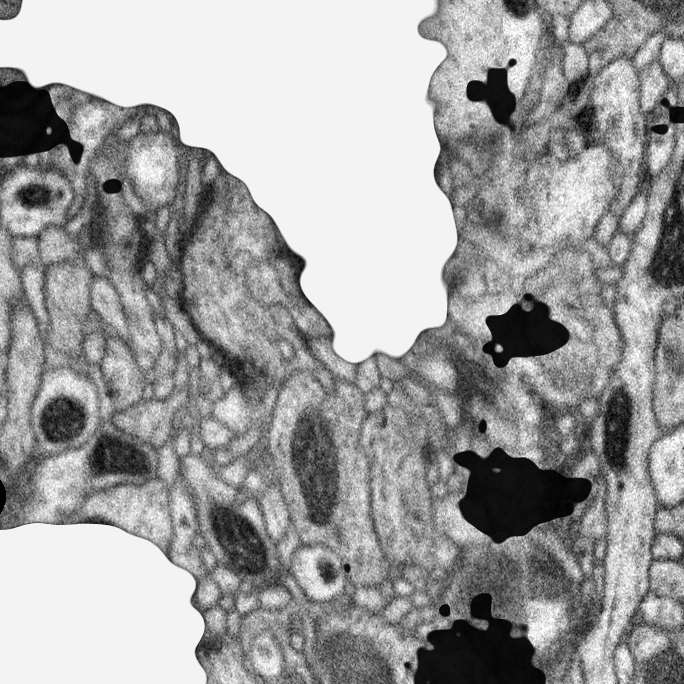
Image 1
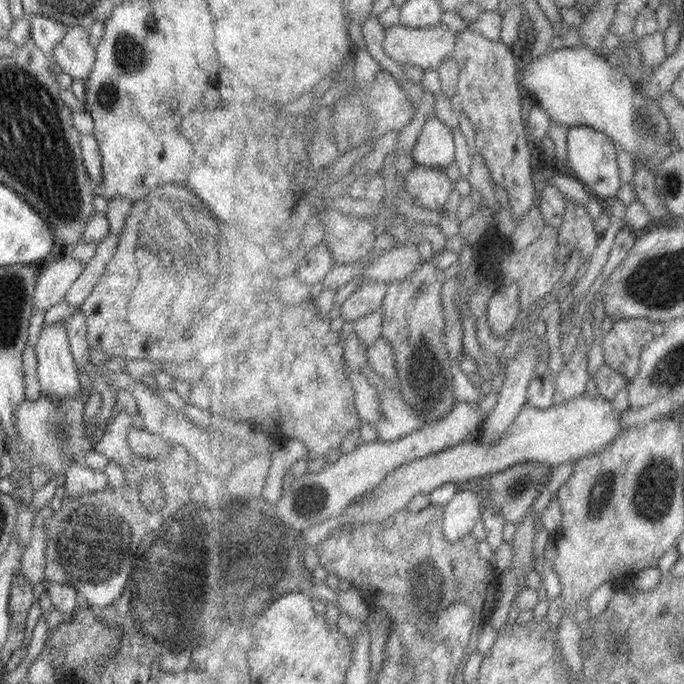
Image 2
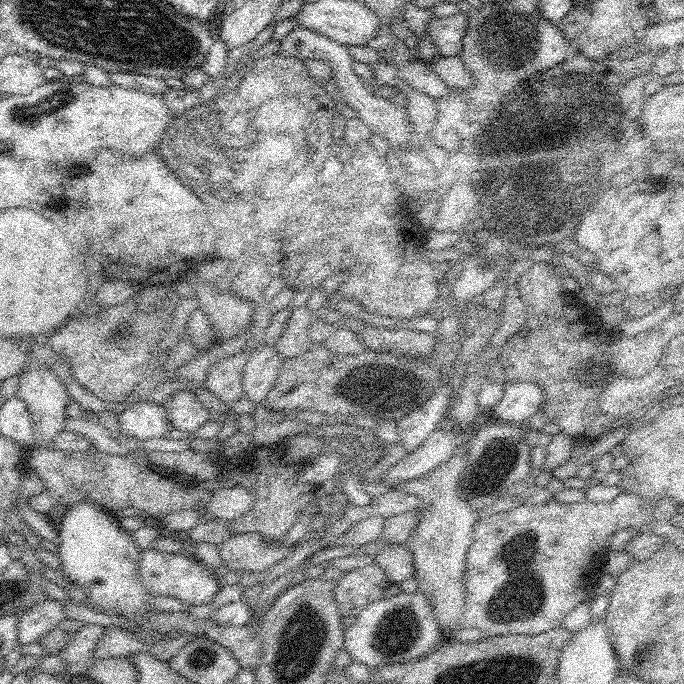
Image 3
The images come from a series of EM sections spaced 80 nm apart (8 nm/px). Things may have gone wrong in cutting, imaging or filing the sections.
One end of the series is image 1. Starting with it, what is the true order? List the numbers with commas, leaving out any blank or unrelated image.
1, 3, 2

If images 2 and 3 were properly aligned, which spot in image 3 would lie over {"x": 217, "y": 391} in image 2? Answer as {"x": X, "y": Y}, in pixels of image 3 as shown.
{"x": 370, "y": 178}

